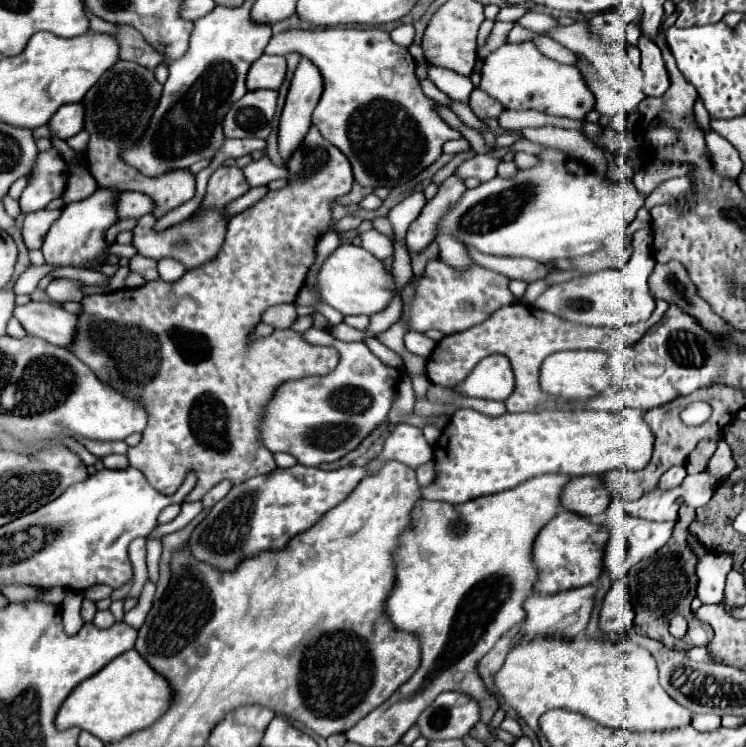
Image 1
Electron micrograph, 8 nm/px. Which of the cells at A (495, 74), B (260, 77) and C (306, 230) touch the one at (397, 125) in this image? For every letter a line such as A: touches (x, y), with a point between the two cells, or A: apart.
A: apart
B: touches (273, 54)
C: touches (349, 165)

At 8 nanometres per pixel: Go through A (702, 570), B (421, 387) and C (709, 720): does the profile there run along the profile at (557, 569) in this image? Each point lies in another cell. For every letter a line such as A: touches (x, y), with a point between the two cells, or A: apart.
A: apart
B: apart
C: apart

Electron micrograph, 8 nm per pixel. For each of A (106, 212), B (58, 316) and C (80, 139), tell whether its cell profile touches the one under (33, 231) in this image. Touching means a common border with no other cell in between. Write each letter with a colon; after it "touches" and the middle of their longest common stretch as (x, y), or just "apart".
A: touches (50, 228)
B: apart
C: apart

